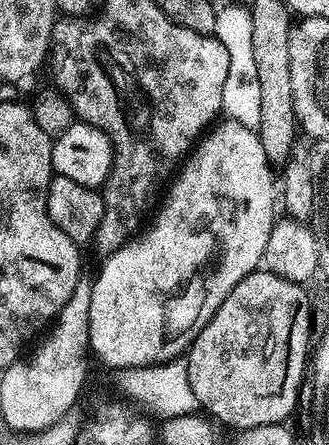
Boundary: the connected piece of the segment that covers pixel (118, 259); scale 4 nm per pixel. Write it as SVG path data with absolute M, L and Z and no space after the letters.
M223 120L212 125L200 137L182 163L177 177L170 183L171 191L169 191L169 186L163 207L161 207L161 202L158 209L154 211L153 217L150 219L150 222L152 220L151 227L149 227L149 222L146 229L136 233L131 241L106 255L102 259L103 267L100 268L99 275L94 275L89 300L89 340L91 341L89 350L94 357L96 354L105 365L115 366L114 369L120 371L127 370L130 366L159 366L162 362L173 362L180 356L186 355L188 344L195 339L197 327L209 324L209 320L215 315L217 308L221 308L225 296L229 296L229 292L233 292L233 288L242 278L249 276L254 270L260 269L265 243L268 242L269 232L275 227L277 221L277 213L275 214L275 206L277 210L277 178L276 176L274 178L271 173L273 173L273 167L265 156L265 148L261 148L258 133L252 127Z

